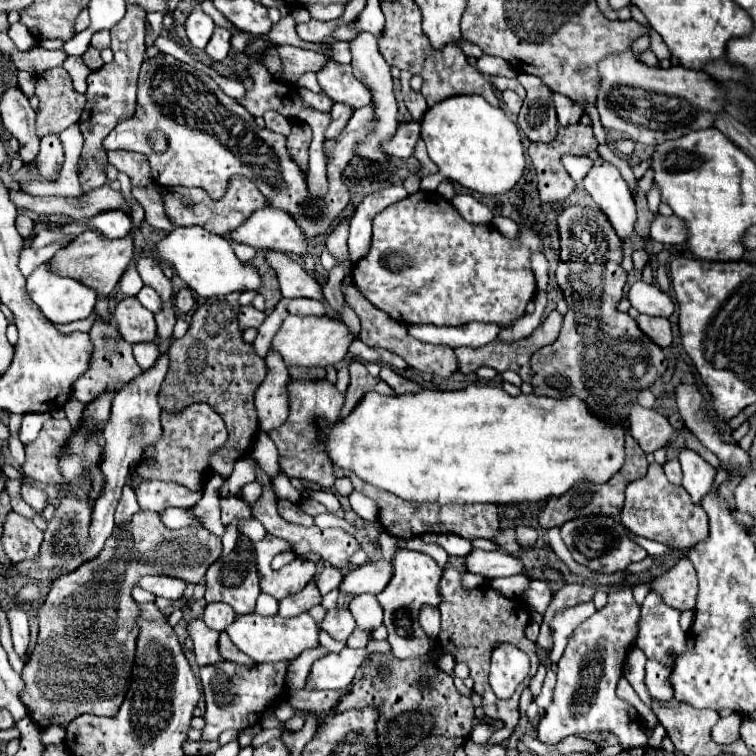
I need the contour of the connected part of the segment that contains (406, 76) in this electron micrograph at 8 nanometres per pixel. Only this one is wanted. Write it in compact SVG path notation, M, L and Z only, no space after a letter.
M402 70L402 74L400 74L402 98L404 98L404 102L406 102L406 108L410 110L412 118L418 122L418 120L422 118L422 114L426 112L428 104L426 104L424 96L422 96L420 92L416 92L416 90L412 90L412 88L410 88L410 78L412 78L412 74L410 74L410 72L406 72L406 70Z

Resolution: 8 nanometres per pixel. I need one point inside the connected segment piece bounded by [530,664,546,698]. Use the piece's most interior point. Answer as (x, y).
(536, 683)

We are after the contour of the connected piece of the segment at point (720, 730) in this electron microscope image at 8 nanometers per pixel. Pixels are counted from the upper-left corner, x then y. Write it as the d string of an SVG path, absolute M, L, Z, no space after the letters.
M736 712L726 716L726 718L720 718L718 724L712 728L712 738L718 742L718 744L730 744L730 742L736 742L740 738L740 718Z

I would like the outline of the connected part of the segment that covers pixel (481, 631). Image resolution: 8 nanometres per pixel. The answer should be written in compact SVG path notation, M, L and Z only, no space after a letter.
M444 568L442 580L440 580L440 596L442 596L442 604L438 606L442 612L442 630L440 636L436 638L438 646L442 652L450 652L456 662L464 662L470 668L470 678L474 680L474 692L482 696L482 708L488 716L494 716L498 720L504 722L504 728L500 728L498 732L494 732L494 736L488 740L488 744L500 744L502 740L506 740L514 726L518 724L518 700L520 694L514 694L508 700L500 700L494 696L490 684L488 684L488 672L490 672L490 654L492 654L492 644L496 642L510 642L514 646L518 646L522 652L526 652L530 656L532 662L532 670L530 670L530 678L536 670L536 666L540 664L536 652L534 652L534 642L530 642L524 634L526 626L530 624L530 608L524 600L520 598L506 598L500 592L492 590L490 586L482 586L476 590L462 590L460 586L460 572L456 568Z

